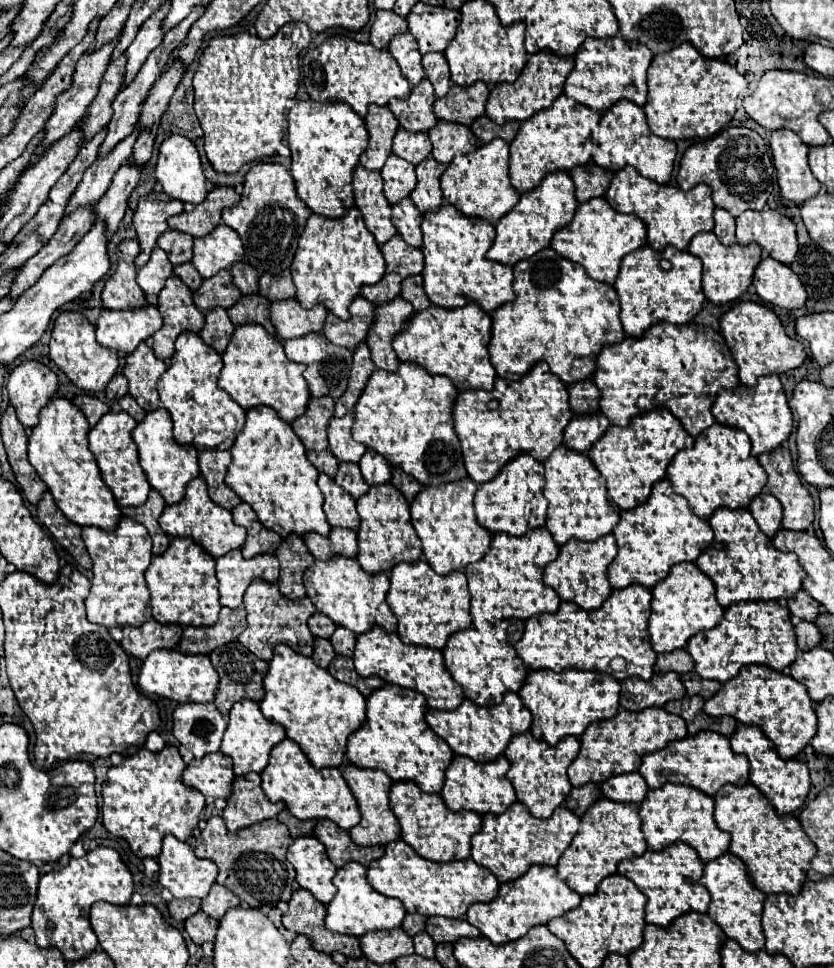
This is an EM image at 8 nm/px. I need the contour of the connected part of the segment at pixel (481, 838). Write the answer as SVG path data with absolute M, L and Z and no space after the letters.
M513 802L503 814L485 814L483 828L471 838L471 858L491 870L499 882L517 880L531 864L555 866L563 850L579 832L579 818L565 806L559 806L551 818L541 820L529 814L527 806Z

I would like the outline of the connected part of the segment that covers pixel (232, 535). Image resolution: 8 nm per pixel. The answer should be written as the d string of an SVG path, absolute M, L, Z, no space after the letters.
M201 476L191 480L191 484L187 484L187 492L185 492L181 502L169 504L163 510L163 514L159 518L159 524L161 524L163 532L167 532L169 536L191 536L213 558L219 558L219 556L223 556L223 554L227 554L227 552L231 552L235 548L241 548L243 540L245 540L245 528L235 526L231 512L227 512L223 506L215 504L209 498L207 484L205 484L205 480Z

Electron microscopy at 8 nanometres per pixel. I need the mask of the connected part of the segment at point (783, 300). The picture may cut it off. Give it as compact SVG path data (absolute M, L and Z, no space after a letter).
M771 256L763 258L753 274L753 286L763 302L771 302L779 308L803 308L807 300L807 292L795 276L795 272Z

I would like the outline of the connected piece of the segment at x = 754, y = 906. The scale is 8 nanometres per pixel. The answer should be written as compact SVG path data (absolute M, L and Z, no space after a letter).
M725 852L719 858L705 864L705 872L701 880L703 880L703 886L707 886L711 894L711 904L707 912L711 920L715 920L721 926L727 938L739 942L741 948L745 948L747 952L761 950L765 946L765 936L761 932L761 914L763 914L765 894L759 892L759 888L755 888L745 868L745 862L739 860L739 856Z

